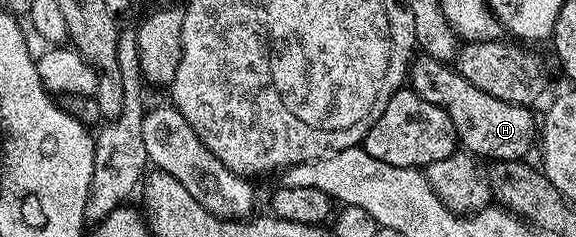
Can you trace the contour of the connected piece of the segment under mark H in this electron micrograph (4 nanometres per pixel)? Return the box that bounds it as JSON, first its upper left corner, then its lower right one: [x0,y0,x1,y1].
[409,54,537,161]

